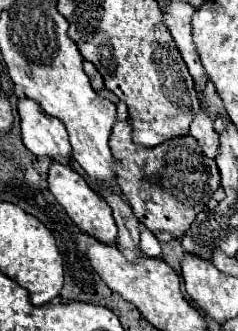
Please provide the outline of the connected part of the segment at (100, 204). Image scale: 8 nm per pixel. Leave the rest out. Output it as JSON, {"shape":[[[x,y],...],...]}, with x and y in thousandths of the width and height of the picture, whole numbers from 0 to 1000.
{"shape":[[[227,486],[218,505],[210,505],[210,517],[202,517],[202,565],[210,565],[218,589],[235,595],[235,607],[277,631],[277,644],[294,650],[294,662],[353,704],[403,710],[403,722],[437,728],[437,734],[479,734],[487,728],[487,674],[479,674],[479,656],[471,656],[462,619],[370,565],[370,553],[361,553],[361,541],[345,529],[328,529],[286,498],[261,498],[261,492]]]}

